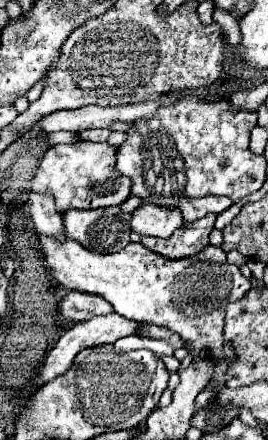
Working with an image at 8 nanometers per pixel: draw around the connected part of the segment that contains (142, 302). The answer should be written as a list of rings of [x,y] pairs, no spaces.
[[[38,236],[38,242],[44,258],[48,260],[52,278],[62,288],[102,296],[112,304],[116,314],[128,320],[170,328],[186,340],[186,348],[190,348],[194,356],[198,356],[202,348],[208,348],[216,360],[212,382],[224,386],[224,374],[234,360],[232,344],[224,342],[224,302],[240,300],[252,284],[242,276],[238,266],[226,260],[226,252],[222,248],[208,246],[192,258],[168,260],[164,256],[156,256],[138,242],[130,242],[116,254],[90,252],[72,238],[58,240],[52,236]]]

